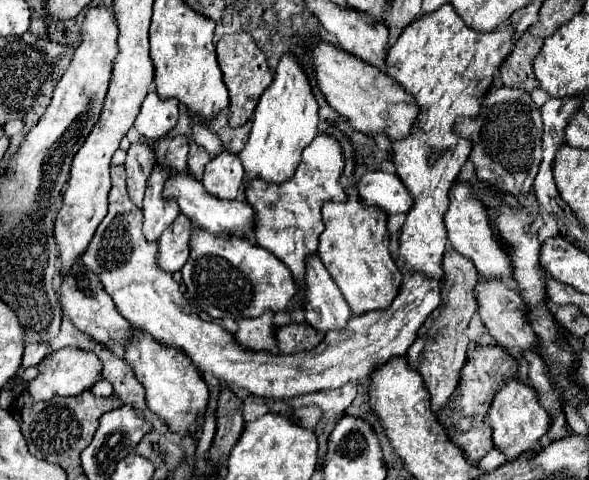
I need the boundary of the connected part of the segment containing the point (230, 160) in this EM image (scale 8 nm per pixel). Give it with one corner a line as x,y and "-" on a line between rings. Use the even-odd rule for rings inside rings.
232,152
214,156
204,170
202,184
216,198
236,200
244,184
244,168
240,164
240,158

